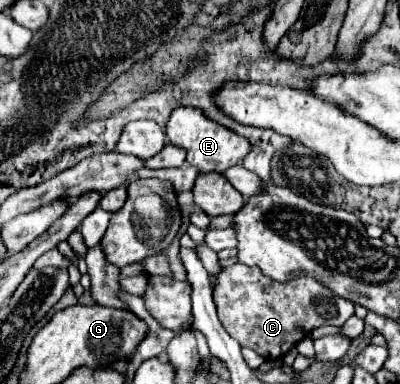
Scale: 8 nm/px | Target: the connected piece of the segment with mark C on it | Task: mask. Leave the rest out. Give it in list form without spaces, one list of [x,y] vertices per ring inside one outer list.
[[[236,263],[222,269],[218,275],[214,301],[222,327],[234,337],[240,347],[250,347],[266,359],[280,359],[300,339],[304,339],[316,323],[346,323],[354,315],[354,303],[332,295],[328,287],[316,283],[312,277],[292,279],[288,283],[276,283],[262,275],[258,267]]]

